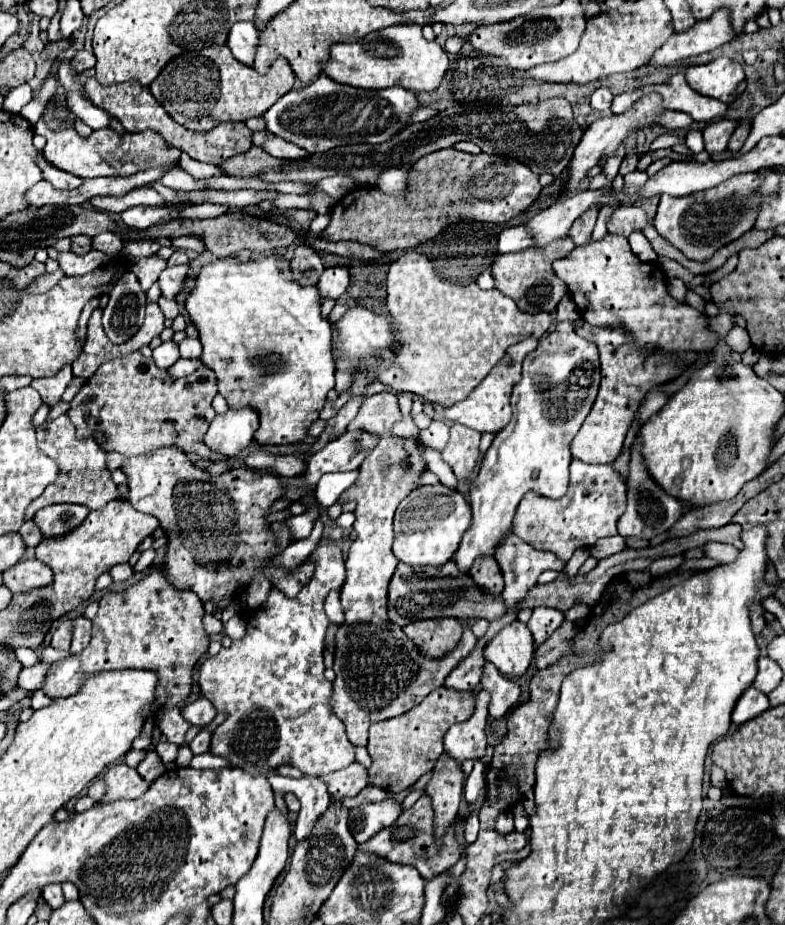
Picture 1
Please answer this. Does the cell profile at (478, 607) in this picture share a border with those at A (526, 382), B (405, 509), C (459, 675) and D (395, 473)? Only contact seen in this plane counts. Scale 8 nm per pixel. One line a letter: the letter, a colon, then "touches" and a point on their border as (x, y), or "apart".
A: touches (459, 569)
B: touches (423, 566)
C: touches (501, 617)
D: touches (387, 600)

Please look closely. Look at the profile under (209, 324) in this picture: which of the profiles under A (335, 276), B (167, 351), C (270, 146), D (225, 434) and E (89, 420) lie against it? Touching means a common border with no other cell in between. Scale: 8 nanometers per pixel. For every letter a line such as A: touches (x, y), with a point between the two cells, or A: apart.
A: touches (318, 292)
B: apart
C: apart
D: touches (257, 412)
E: touches (215, 376)

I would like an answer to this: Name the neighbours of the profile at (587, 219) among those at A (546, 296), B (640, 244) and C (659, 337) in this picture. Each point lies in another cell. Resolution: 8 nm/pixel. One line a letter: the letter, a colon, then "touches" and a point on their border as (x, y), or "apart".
A: touches (572, 239)
B: apart
C: touches (582, 244)

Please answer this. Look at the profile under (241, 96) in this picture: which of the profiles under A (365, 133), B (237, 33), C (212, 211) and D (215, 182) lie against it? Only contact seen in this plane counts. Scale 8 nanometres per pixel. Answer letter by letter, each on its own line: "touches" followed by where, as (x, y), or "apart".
A: touches (277, 100)
B: touches (237, 58)
C: apart
D: apart

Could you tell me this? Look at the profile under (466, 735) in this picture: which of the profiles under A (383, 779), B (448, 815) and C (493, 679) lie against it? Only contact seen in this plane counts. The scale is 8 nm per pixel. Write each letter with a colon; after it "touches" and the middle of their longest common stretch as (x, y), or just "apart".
A: touches (457, 723)
B: touches (452, 758)
C: touches (489, 699)

